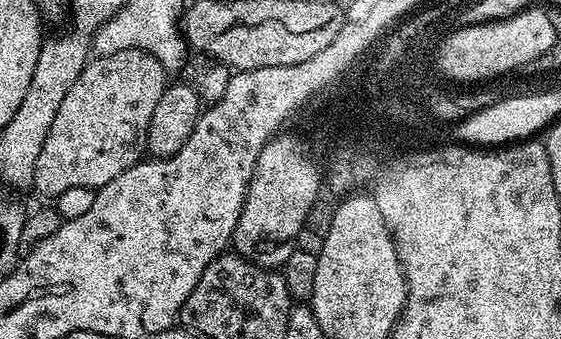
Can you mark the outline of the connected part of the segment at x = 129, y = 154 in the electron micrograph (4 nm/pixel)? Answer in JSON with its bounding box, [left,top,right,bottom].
[32,49,166,199]

